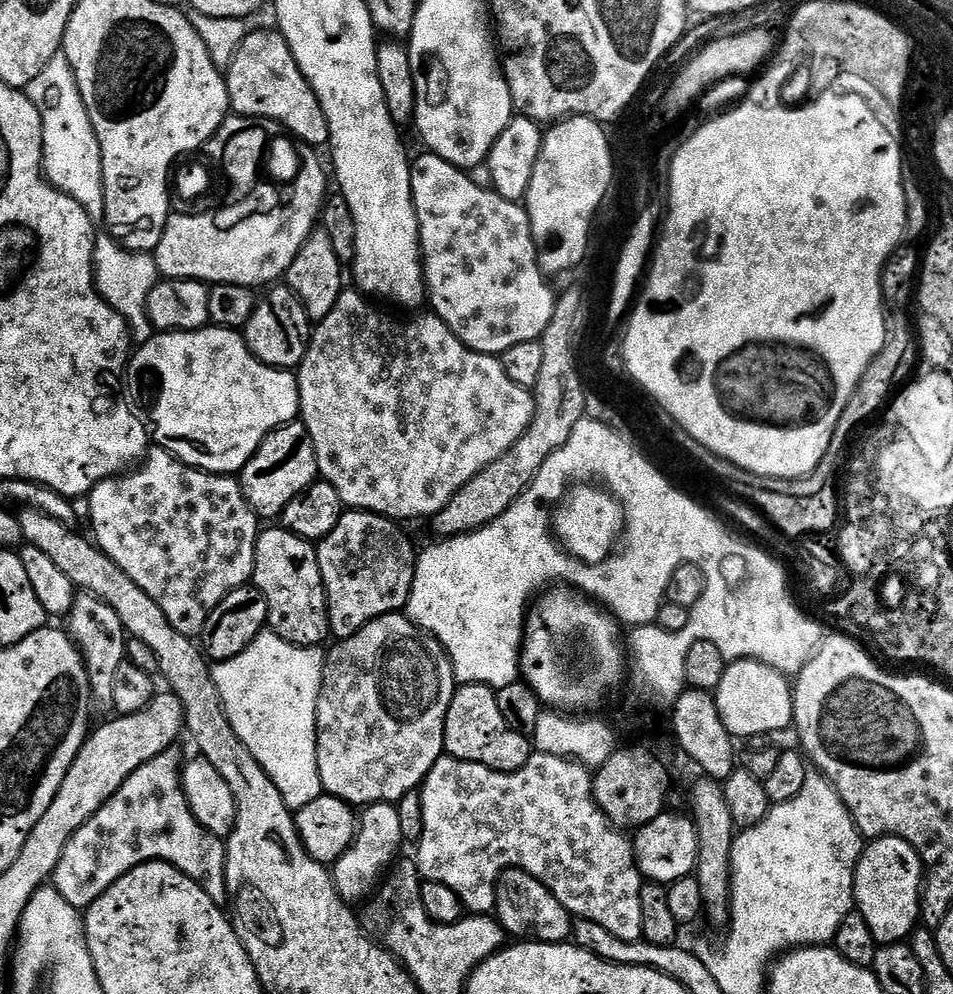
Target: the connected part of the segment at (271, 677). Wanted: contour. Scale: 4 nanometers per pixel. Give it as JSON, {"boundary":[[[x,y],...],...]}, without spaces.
{"boundary":[[[265,630],[234,658],[221,660],[211,665],[214,686],[222,698],[226,718],[234,726],[234,734],[242,738],[246,750],[258,758],[262,770],[270,774],[270,782],[278,786],[278,794],[288,803],[288,807],[299,810],[306,802],[314,802],[324,792],[322,778],[318,774],[318,750],[316,749],[316,711],[322,690],[325,653],[319,647],[303,648],[281,638],[277,632]]]}

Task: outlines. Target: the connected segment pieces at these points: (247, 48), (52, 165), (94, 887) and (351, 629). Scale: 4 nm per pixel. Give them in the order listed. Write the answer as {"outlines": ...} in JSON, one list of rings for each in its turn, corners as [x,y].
{"outlines":[[[[249,31],[248,36],[242,42],[242,46],[238,46],[238,54],[234,54],[234,62],[230,62],[230,66],[226,70],[226,79],[228,81],[228,103],[235,115],[275,122],[287,131],[289,128],[297,136],[297,138],[295,137],[297,141],[304,140],[300,142],[308,146],[328,144],[326,114],[322,114],[322,106],[318,102],[314,90],[308,84],[308,79],[302,74],[298,62],[294,62],[294,54],[280,31]]],[[[63,54],[55,56],[44,67],[42,74],[38,74],[38,78],[34,78],[34,82],[28,84],[26,91],[42,118],[44,131],[42,167],[48,183],[53,184],[70,198],[74,198],[74,202],[78,202],[78,206],[82,206],[82,210],[86,210],[86,214],[90,214],[92,220],[103,221],[104,175],[100,143],[94,134],[92,119],[82,102],[78,82],[67,58]]],[[[179,747],[167,748],[162,754],[158,754],[150,762],[146,762],[118,789],[108,801],[93,814],[87,822],[80,827],[66,842],[66,850],[62,850],[62,862],[58,862],[54,877],[54,886],[70,906],[86,910],[118,878],[122,878],[130,870],[134,870],[139,864],[145,864],[151,860],[164,860],[174,865],[180,872],[185,872],[195,884],[200,884],[210,894],[215,904],[221,906],[229,903],[228,883],[226,882],[226,854],[228,853],[225,841],[219,836],[210,834],[194,818],[190,806],[186,802],[186,794],[182,786],[182,759],[180,760]]],[[[345,511],[338,526],[316,544],[318,566],[324,583],[324,594],[328,602],[328,631],[337,641],[350,638],[379,616],[400,612],[407,605],[416,573],[417,549],[412,549],[408,536],[395,520],[387,520],[373,512]]]]}

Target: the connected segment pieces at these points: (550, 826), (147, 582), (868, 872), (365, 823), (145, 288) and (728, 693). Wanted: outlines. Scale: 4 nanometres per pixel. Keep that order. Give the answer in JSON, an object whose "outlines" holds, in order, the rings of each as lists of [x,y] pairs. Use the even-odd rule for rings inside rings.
{"outlines":[[[[536,752],[517,772],[499,772],[493,768],[487,768],[481,764],[475,764],[469,760],[459,760],[450,755],[441,756],[438,762],[430,770],[430,774],[425,778],[422,787],[419,789],[420,801],[422,802],[422,834],[418,841],[414,863],[420,869],[420,875],[424,880],[442,882],[442,886],[450,886],[458,894],[458,898],[463,902],[465,909],[472,914],[488,914],[496,906],[496,879],[508,868],[521,868],[530,873],[534,878],[551,890],[554,898],[562,902],[562,906],[573,917],[590,922],[598,922],[598,926],[606,926],[610,934],[622,938],[629,944],[642,937],[642,898],[640,897],[640,886],[642,877],[636,865],[636,849],[633,841],[628,840],[621,829],[615,828],[606,818],[598,806],[598,802],[592,793],[593,773],[585,768],[578,760],[573,760],[566,756],[555,756],[545,752]]],[[[156,446],[131,470],[98,482],[88,493],[88,520],[92,524],[94,543],[130,574],[178,630],[178,634],[199,637],[210,614],[235,588],[251,581],[256,557],[256,539],[262,531],[256,511],[248,505],[239,479],[228,474],[204,472],[183,464],[165,448]]],[[[881,836],[860,853],[854,874],[854,904],[874,930],[877,945],[899,944],[907,941],[921,923],[920,898],[922,881],[926,876],[924,861],[901,836]]],[[[370,804],[359,813],[356,836],[350,847],[339,856],[331,869],[332,881],[338,894],[346,902],[364,902],[376,891],[386,873],[397,859],[396,851],[405,843],[402,822],[396,804]],[[396,856],[396,857],[395,857]],[[393,859],[393,860],[392,860]]],[[[100,234],[96,237],[94,250],[94,271],[96,273],[96,289],[100,296],[129,326],[131,335],[137,341],[151,340],[154,329],[148,317],[148,299],[154,286],[161,279],[156,269],[155,255],[147,252],[130,252],[123,248],[114,237]]],[[[734,660],[729,663],[722,682],[714,693],[718,714],[733,738],[768,736],[771,732],[791,729],[793,685],[783,672],[774,670],[758,660]]]]}

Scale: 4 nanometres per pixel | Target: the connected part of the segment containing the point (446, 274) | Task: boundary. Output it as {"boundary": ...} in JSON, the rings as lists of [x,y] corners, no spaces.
{"boundary":[[[427,154],[411,161],[412,165],[412,197],[418,214],[418,226],[420,227],[420,255],[424,262],[424,282],[426,285],[426,298],[431,304],[431,311],[460,339],[465,346],[473,348],[475,352],[484,352],[487,356],[496,356],[510,346],[518,346],[518,342],[530,342],[539,340],[544,335],[546,326],[550,326],[552,315],[556,309],[557,293],[552,293],[552,288],[547,284],[546,273],[540,267],[540,254],[536,239],[532,237],[532,223],[528,217],[527,207],[515,200],[502,198],[492,188],[474,186],[471,175],[463,168],[455,168],[450,162],[446,162],[441,156]]]}

